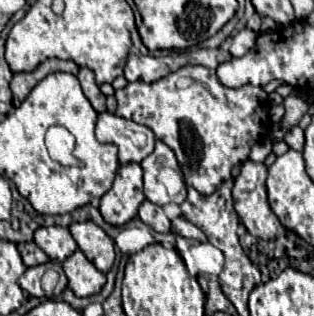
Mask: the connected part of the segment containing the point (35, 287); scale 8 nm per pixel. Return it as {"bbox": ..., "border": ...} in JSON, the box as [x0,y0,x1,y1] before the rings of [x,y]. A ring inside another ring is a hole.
{"bbox":[19,263,55,299],"border":[[[45,263],[45,265],[29,267],[29,269],[23,273],[23,277],[19,279],[21,289],[23,289],[25,293],[29,293],[31,297],[43,299],[45,293],[43,293],[43,289],[41,289],[41,277],[43,277],[43,273],[45,273],[49,267],[55,267],[55,265],[53,265],[53,263]]]}

